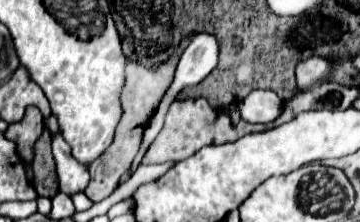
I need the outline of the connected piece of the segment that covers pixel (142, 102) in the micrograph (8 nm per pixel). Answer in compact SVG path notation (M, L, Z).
M195 33L187 35L187 37L179 43L179 47L175 49L175 53L173 53L167 61L163 61L163 63L159 63L159 65L155 65L155 67L141 65L139 61L129 61L129 63L127 63L127 69L125 69L127 85L125 85L125 91L123 91L123 95L121 95L121 103L123 103L123 107L125 107L125 115L121 117L121 123L119 123L119 127L117 127L115 141L113 141L113 145L109 147L109 151L105 151L105 155L101 155L101 159L95 159L95 163L89 165L91 181L89 181L87 189L85 189L85 193L89 195L91 201L97 203L97 201L103 201L105 197L109 197L109 195L113 193L113 189L117 187L119 177L125 173L125 169L129 167L129 163L131 163L133 157L137 155L139 145L141 145L141 139L143 139L143 131L145 131L149 119L153 117L153 113L157 111L157 105L161 103L161 99L163 99L167 87L171 85L173 73L175 73L175 69L177 69L177 63L179 63L179 59L181 59L185 47L191 43L193 37L195 37Z

